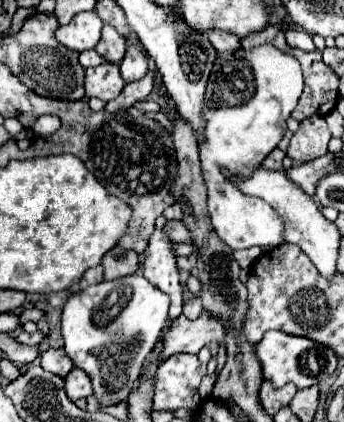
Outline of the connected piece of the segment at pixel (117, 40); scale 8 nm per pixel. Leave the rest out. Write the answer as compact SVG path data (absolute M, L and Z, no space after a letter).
M105 24L101 40L95 46L99 56L105 56L105 62L109 62L109 64L119 64L125 56L125 48L127 48L125 38L113 26Z

